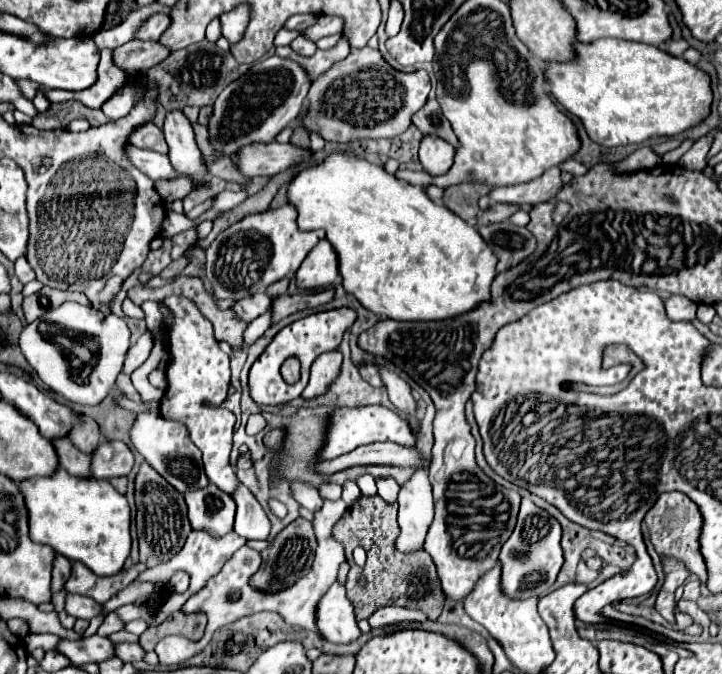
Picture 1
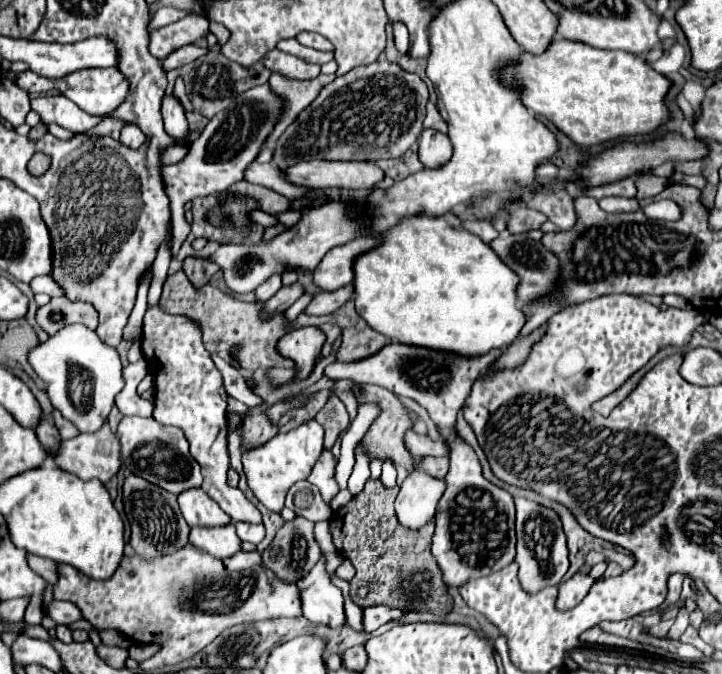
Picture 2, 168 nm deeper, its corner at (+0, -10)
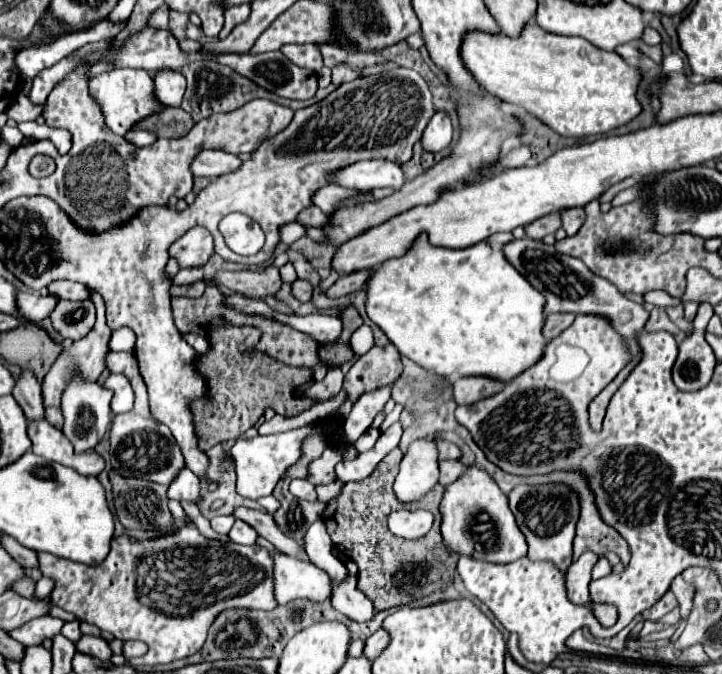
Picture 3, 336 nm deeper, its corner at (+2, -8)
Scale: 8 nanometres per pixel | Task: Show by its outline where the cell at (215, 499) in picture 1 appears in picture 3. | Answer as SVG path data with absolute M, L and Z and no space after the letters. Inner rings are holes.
M181 469L181 473L169 483L167 495L177 501L187 499L187 501L195 503L199 497L199 477L189 473L189 469Z

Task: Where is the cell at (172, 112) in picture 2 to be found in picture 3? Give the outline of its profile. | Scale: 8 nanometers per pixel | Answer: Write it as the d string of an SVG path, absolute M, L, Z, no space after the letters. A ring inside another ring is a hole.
M157 71L155 77L157 99L165 107L179 107L185 93L185 75L181 71Z

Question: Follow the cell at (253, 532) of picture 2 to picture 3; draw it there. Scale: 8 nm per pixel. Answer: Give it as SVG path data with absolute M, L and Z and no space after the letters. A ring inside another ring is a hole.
M235 521L233 529L229 531L229 539L239 545L255 545L257 537L259 537L257 531L251 525L247 525L245 521Z

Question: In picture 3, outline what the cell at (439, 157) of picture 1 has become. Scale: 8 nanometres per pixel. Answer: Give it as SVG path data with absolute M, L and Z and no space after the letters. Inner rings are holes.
M435 111L435 115L431 117L423 137L421 137L421 143L427 151L435 153L435 151L441 151L445 147L449 147L453 139L453 127L451 127L451 119L445 111Z

